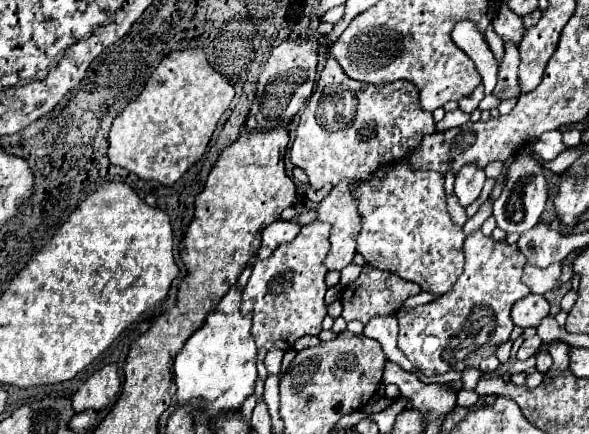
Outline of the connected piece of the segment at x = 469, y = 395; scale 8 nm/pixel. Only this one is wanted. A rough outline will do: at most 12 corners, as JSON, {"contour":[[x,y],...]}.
{"contour":[[461,390],[457,406],[471,407],[479,399],[475,391]]}

